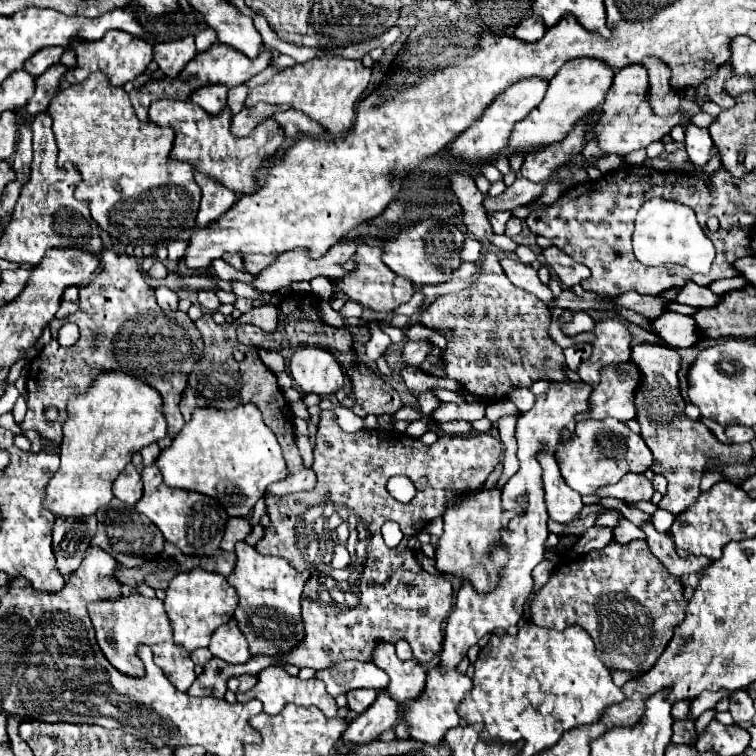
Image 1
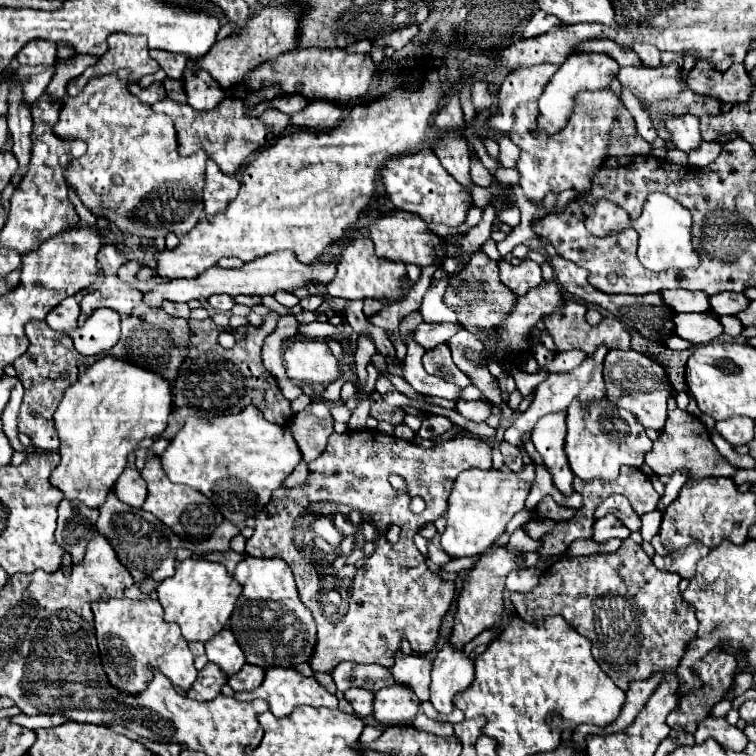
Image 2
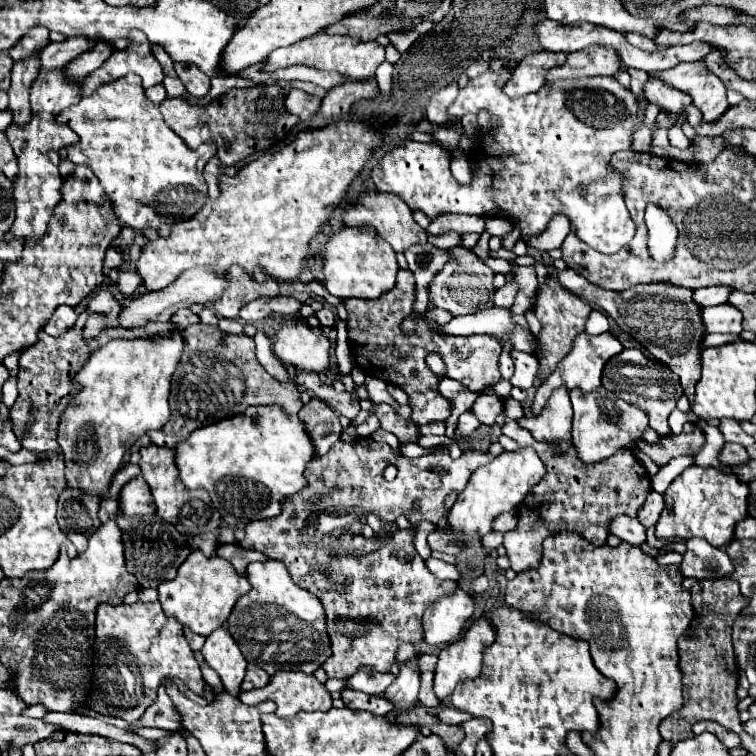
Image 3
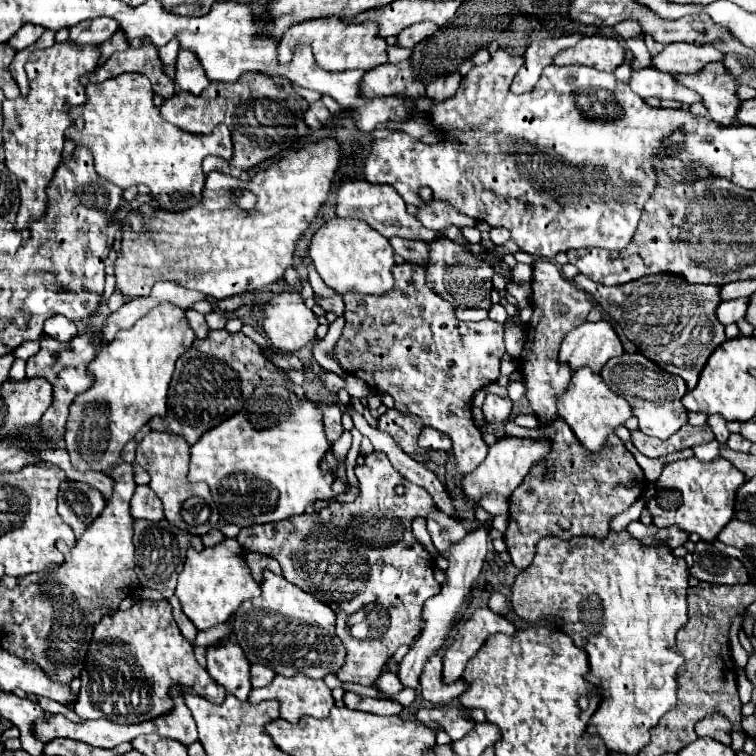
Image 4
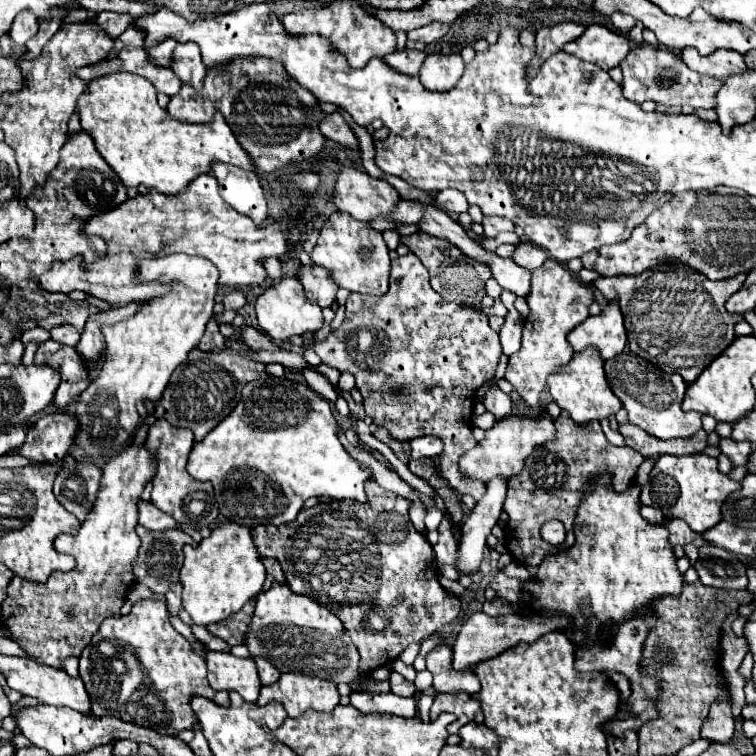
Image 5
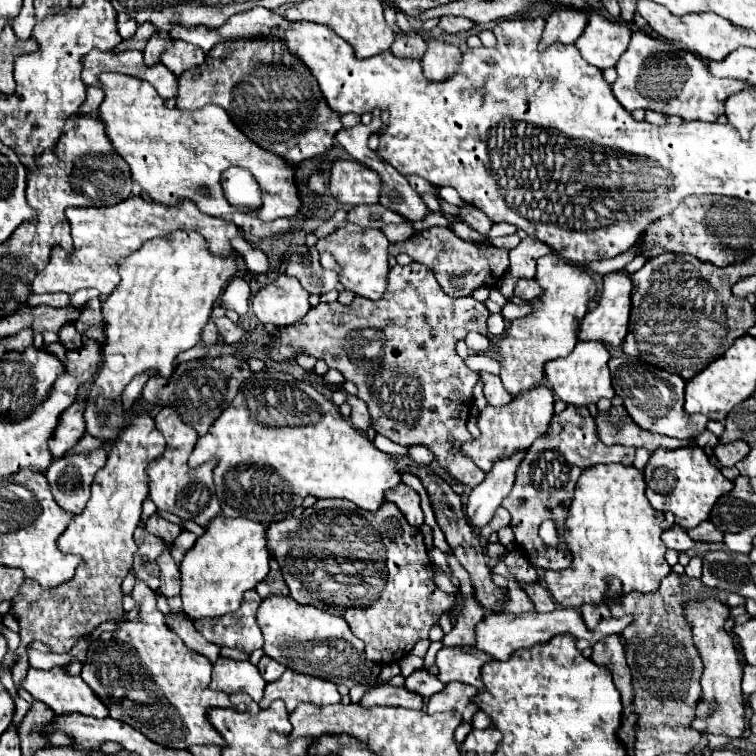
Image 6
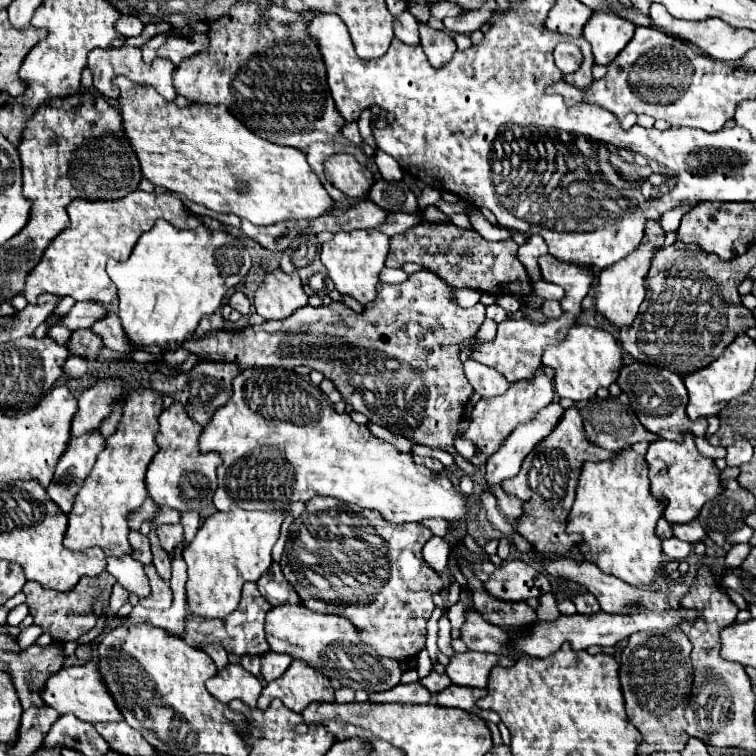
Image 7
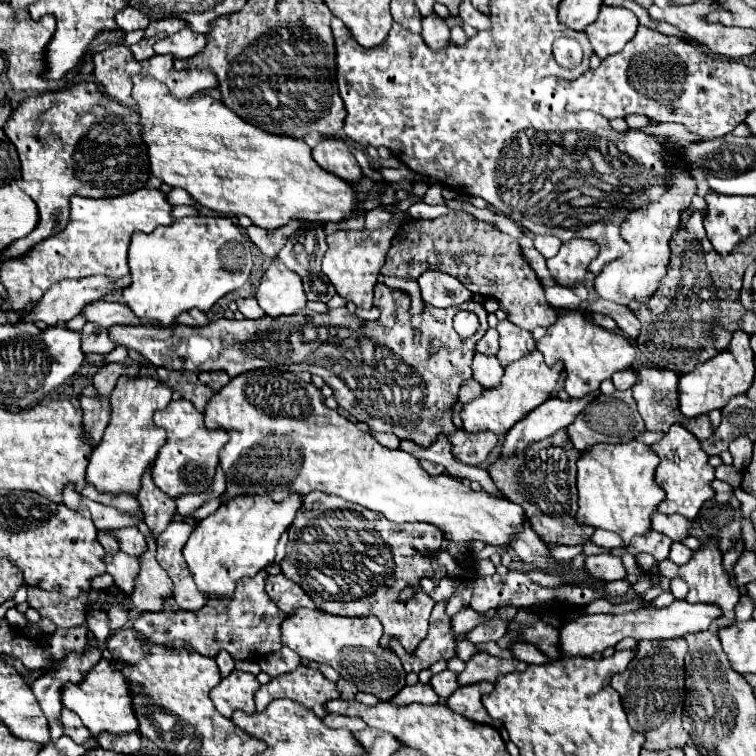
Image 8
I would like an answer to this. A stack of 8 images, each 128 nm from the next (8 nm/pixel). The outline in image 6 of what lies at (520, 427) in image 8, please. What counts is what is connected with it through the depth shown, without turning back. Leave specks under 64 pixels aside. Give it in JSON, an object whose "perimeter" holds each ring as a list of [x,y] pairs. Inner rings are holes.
{"perimeter":[[[518,450],[512,456],[498,460],[492,466],[492,470],[486,474],[484,482],[472,490],[468,504],[466,504],[466,514],[474,526],[482,528],[494,516],[494,512],[500,506],[500,502],[504,500],[504,496],[512,490],[514,476],[516,476],[516,470],[518,470],[524,454],[526,454],[526,450]]]}

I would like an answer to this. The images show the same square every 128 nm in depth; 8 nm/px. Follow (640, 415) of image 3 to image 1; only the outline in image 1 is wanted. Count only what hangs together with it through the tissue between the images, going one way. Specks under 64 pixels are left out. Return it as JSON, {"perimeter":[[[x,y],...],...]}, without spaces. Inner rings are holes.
{"perimeter":[[[616,418],[584,420],[578,422],[570,436],[562,436],[556,448],[556,460],[568,486],[582,496],[594,494],[598,488],[616,484],[626,472],[646,472],[652,464],[652,452],[644,444],[642,436],[632,432],[624,422]]]}

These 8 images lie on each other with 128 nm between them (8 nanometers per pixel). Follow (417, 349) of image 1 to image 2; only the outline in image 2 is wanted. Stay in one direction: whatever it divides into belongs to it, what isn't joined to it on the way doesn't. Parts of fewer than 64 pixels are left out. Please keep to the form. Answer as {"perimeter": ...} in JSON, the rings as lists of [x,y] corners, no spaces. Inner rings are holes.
{"perimeter":[[[424,322],[416,328],[416,340],[426,350],[430,350],[430,348],[438,346],[440,342],[448,342],[460,328],[462,326],[458,322],[440,322],[440,324]]]}

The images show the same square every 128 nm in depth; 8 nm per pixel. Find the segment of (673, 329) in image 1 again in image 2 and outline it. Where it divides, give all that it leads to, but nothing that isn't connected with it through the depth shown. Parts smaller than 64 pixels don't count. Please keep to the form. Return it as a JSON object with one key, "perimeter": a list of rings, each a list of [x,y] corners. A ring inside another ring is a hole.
{"perimeter":[[[700,312],[700,314],[676,314],[676,334],[684,340],[694,342],[696,346],[708,344],[720,334],[724,328],[718,320],[716,312]]]}

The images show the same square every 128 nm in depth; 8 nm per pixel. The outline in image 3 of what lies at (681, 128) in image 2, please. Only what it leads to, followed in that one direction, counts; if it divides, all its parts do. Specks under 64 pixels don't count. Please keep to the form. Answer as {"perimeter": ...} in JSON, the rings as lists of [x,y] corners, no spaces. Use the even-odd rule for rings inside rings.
{"perimeter":[[[650,76],[648,82],[644,84],[644,96],[648,102],[654,102],[660,110],[674,112],[674,114],[678,114],[682,108],[692,104],[692,98],[688,94],[684,94],[682,90],[678,90],[654,76]]]}

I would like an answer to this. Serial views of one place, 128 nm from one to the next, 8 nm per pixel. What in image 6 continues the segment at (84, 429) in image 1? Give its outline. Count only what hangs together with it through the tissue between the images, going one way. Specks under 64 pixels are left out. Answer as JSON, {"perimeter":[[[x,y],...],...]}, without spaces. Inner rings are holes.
{"perimeter":[[[178,230],[170,232],[166,236],[158,236],[148,240],[140,250],[130,254],[128,258],[120,260],[120,286],[106,298],[104,302],[104,318],[106,318],[106,344],[102,350],[102,368],[98,370],[92,392],[86,398],[88,400],[88,412],[84,412],[86,418],[86,432],[92,436],[102,438],[104,442],[112,442],[118,432],[124,428],[124,412],[120,406],[120,394],[126,388],[126,384],[140,372],[146,370],[158,370],[160,376],[170,378],[174,372],[174,360],[180,352],[192,348],[198,344],[200,332],[204,330],[214,302],[224,290],[226,282],[230,282],[236,272],[236,260],[216,256],[208,250],[206,240],[192,232],[192,230]]]}

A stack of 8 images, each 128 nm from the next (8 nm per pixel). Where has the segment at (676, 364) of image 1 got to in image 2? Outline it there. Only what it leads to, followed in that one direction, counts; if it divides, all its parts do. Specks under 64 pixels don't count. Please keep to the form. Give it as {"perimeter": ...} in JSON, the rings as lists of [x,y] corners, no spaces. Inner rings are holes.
{"perimeter":[[[674,398],[668,402],[668,424],[664,426],[660,438],[654,440],[652,450],[646,454],[646,464],[658,476],[662,476],[662,474],[670,476],[678,468],[688,468],[690,480],[702,480],[708,476],[732,476],[736,472],[736,466],[732,466],[728,460],[724,460],[718,454],[716,446],[710,440],[706,426],[696,416],[690,416],[688,412],[680,410],[676,406]]]}

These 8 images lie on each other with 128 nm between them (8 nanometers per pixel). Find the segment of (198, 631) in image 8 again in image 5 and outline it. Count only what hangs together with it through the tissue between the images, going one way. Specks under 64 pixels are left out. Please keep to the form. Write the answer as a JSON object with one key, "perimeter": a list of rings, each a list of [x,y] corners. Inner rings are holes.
{"perimeter":[[[252,598],[248,604],[244,604],[244,608],[240,612],[228,616],[228,620],[222,620],[220,624],[208,624],[206,626],[208,632],[212,636],[222,638],[230,646],[244,644],[244,638],[246,638],[246,632],[248,632],[248,624],[250,624],[252,614],[254,614],[254,604],[256,604],[256,600]]]}

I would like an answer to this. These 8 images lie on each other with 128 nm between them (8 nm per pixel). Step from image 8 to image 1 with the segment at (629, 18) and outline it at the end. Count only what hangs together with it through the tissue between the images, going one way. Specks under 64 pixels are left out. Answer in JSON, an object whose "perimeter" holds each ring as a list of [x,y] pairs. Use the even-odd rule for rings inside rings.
{"perimeter":[[[598,58],[568,60],[568,64],[564,64],[564,68],[560,68],[560,72],[550,80],[544,100],[524,120],[520,120],[514,126],[508,148],[512,152],[524,152],[524,150],[532,150],[538,146],[548,146],[564,140],[564,136],[574,128],[580,116],[600,108],[608,88],[612,86],[614,74],[616,72]]]}

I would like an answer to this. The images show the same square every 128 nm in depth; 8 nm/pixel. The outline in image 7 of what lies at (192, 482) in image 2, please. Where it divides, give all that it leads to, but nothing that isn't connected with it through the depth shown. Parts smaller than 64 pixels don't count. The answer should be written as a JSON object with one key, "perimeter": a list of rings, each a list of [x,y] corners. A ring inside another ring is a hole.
{"perimeter":[[[250,368],[250,370],[242,370],[234,380],[232,380],[232,396],[230,400],[220,406],[216,410],[216,414],[212,416],[212,420],[208,422],[208,426],[204,428],[204,432],[200,434],[200,448],[202,452],[210,452],[216,450],[222,456],[222,466],[218,468],[218,490],[214,494],[214,506],[218,510],[232,510],[232,508],[242,508],[242,510],[264,510],[264,512],[284,512],[290,508],[292,502],[308,502],[314,496],[332,496],[332,498],[340,498],[348,504],[358,504],[360,508],[370,508],[370,510],[378,510],[384,518],[396,522],[396,524],[404,524],[404,522],[422,522],[426,518],[444,518],[450,522],[462,522],[464,518],[468,518],[468,514],[478,514],[478,504],[470,502],[458,488],[454,488],[454,484],[446,478],[446,476],[438,476],[436,472],[428,470],[426,466],[418,466],[412,460],[412,454],[400,454],[394,446],[374,438],[370,434],[370,430],[366,426],[356,424],[348,414],[336,414],[336,410],[332,408],[332,402],[320,392],[318,386],[310,384],[306,378],[300,378],[296,372],[292,370],[282,370],[282,368]]]}

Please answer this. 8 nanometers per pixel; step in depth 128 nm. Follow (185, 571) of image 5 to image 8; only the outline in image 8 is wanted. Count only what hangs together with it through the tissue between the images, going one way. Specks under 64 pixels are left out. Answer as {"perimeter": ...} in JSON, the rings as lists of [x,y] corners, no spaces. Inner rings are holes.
{"perimeter":[[[290,492],[282,502],[274,502],[270,496],[256,494],[234,496],[214,514],[198,522],[182,550],[198,588],[208,596],[232,596],[236,580],[254,576],[274,560],[276,544],[292,524],[300,506],[302,494],[298,492]]]}

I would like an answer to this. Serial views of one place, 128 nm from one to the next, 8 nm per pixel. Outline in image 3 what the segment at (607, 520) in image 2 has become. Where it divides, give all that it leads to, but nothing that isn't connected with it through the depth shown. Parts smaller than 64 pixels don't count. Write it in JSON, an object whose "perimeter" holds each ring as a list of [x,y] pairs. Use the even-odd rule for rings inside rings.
{"perimeter":[[[618,516],[616,520],[612,520],[610,532],[616,534],[618,538],[622,538],[624,542],[632,544],[632,546],[642,546],[646,542],[646,528],[638,522],[638,518]]]}

